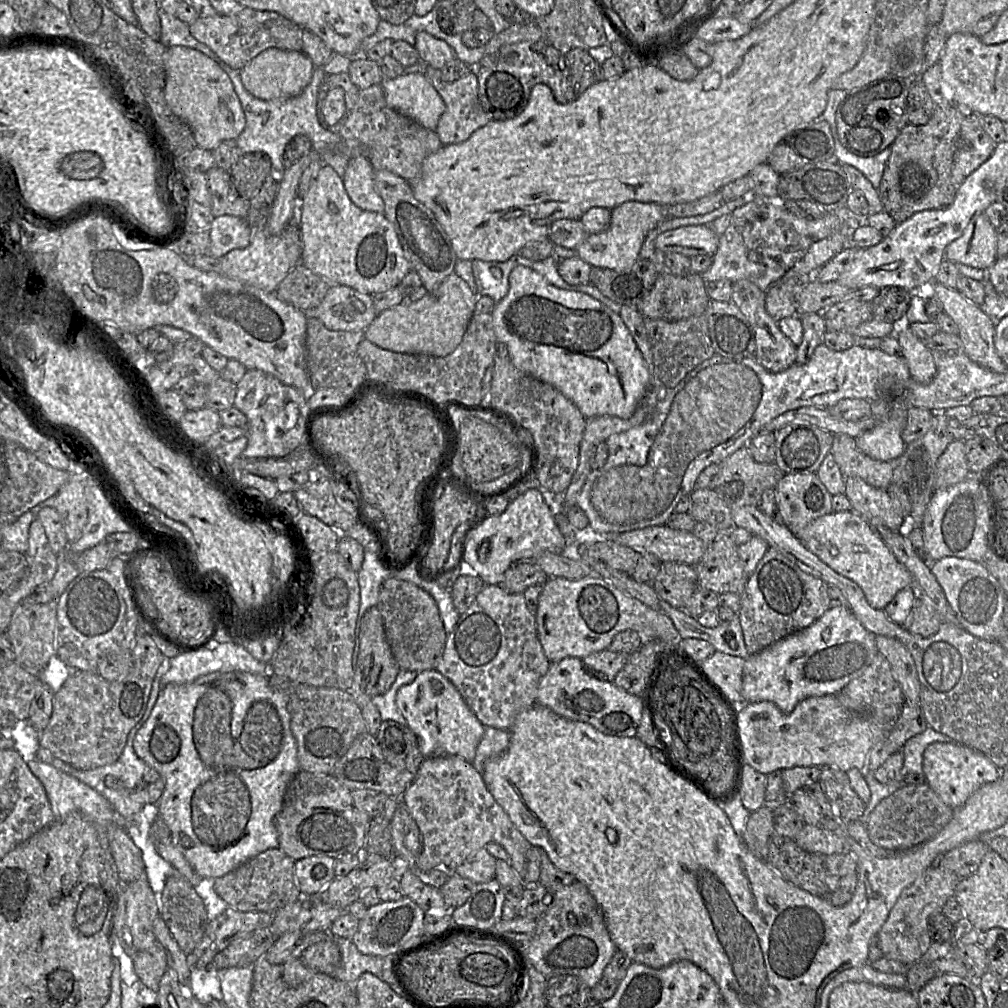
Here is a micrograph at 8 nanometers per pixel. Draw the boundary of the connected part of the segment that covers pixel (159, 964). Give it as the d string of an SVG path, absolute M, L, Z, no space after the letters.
M157 942L134 957L135 974L150 990L158 989L159 982L167 968L165 951Z

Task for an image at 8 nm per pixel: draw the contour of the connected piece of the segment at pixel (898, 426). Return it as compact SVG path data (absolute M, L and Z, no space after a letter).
M900 393L900 404L890 408L887 416L874 428L855 438L859 450L881 461L890 461L902 455L907 444L901 433L906 425L908 408L903 393Z

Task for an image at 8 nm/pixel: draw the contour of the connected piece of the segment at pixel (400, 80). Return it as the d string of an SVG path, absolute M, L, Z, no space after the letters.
M422 72L383 79L381 86L389 107L435 131L445 103Z

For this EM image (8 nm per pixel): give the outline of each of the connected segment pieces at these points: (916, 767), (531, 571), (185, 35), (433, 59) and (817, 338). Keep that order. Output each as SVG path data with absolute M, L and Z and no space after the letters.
M928 726L923 732L910 738L903 745L901 749L903 755L902 779L909 773L923 773L923 753L931 743L935 742L952 742L952 739Z
M519 561L505 572L502 587L508 593L520 594L532 585L542 585L548 578L532 561Z
M161 6L159 9L161 21L160 42L166 47L185 46L207 55L207 47L205 44L196 40L190 33L189 25L176 16L168 14Z
M425 31L417 33L414 47L419 53L420 62L432 68L442 69L456 58L455 52L446 42Z
M805 313L800 315L800 318L803 325L803 339L797 346L795 363L802 365L809 361L817 346L823 343L827 327L822 313Z

